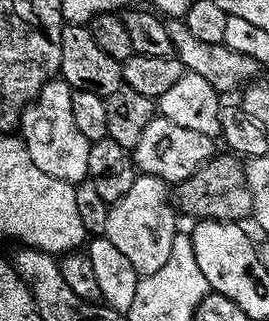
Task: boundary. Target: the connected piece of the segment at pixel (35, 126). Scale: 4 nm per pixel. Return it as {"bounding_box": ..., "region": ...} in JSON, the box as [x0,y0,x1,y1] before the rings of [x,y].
{"bounding_box":[19,76,91,184],"region":[[[60,76],[49,81],[37,93],[37,97],[21,111],[19,137],[27,152],[31,152],[35,168],[47,172],[47,176],[55,176],[55,180],[76,184],[86,181],[89,177],[87,156],[91,143],[75,125],[75,115],[71,112],[73,91],[73,87]]]}

